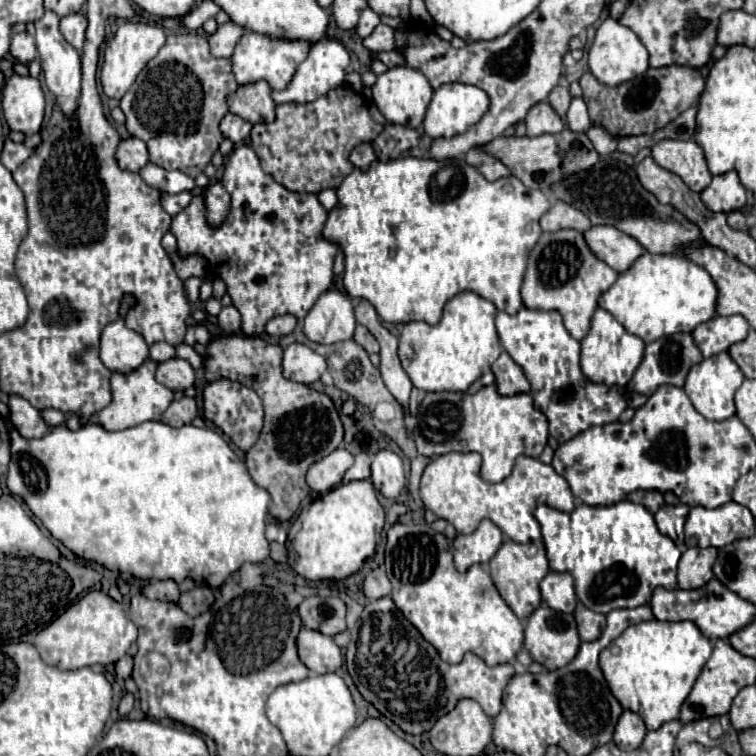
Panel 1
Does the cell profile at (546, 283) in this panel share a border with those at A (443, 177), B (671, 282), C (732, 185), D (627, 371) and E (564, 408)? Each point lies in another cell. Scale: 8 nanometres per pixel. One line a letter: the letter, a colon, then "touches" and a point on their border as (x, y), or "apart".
A: touches (525, 269)
B: touches (606, 290)
C: apart
D: touches (590, 323)
E: touches (561, 318)

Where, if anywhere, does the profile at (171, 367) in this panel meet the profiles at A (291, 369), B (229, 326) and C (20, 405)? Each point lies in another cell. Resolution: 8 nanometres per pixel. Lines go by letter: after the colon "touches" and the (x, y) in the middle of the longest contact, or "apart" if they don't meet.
A: apart
B: apart
C: apart

